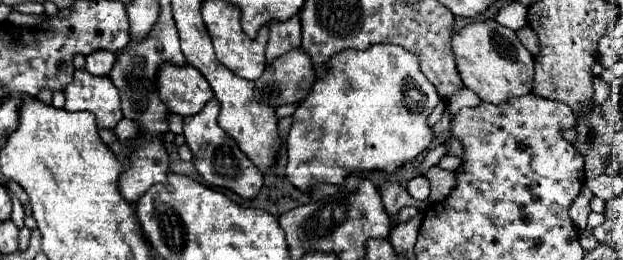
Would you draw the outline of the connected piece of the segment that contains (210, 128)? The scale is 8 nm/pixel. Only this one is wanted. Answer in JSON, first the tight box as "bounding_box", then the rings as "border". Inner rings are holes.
{"bounding_box":[184,99,262,199],"border":[[[210,99],[202,107],[200,113],[184,117],[184,139],[186,139],[186,145],[190,147],[190,151],[194,155],[194,165],[198,169],[198,173],[210,185],[226,187],[226,189],[230,189],[230,191],[238,193],[240,197],[246,197],[246,199],[256,197],[256,193],[262,187],[262,173],[248,157],[244,157],[244,153],[230,139],[230,135],[224,129],[220,129],[220,125],[218,125],[218,101],[216,99]]]}

